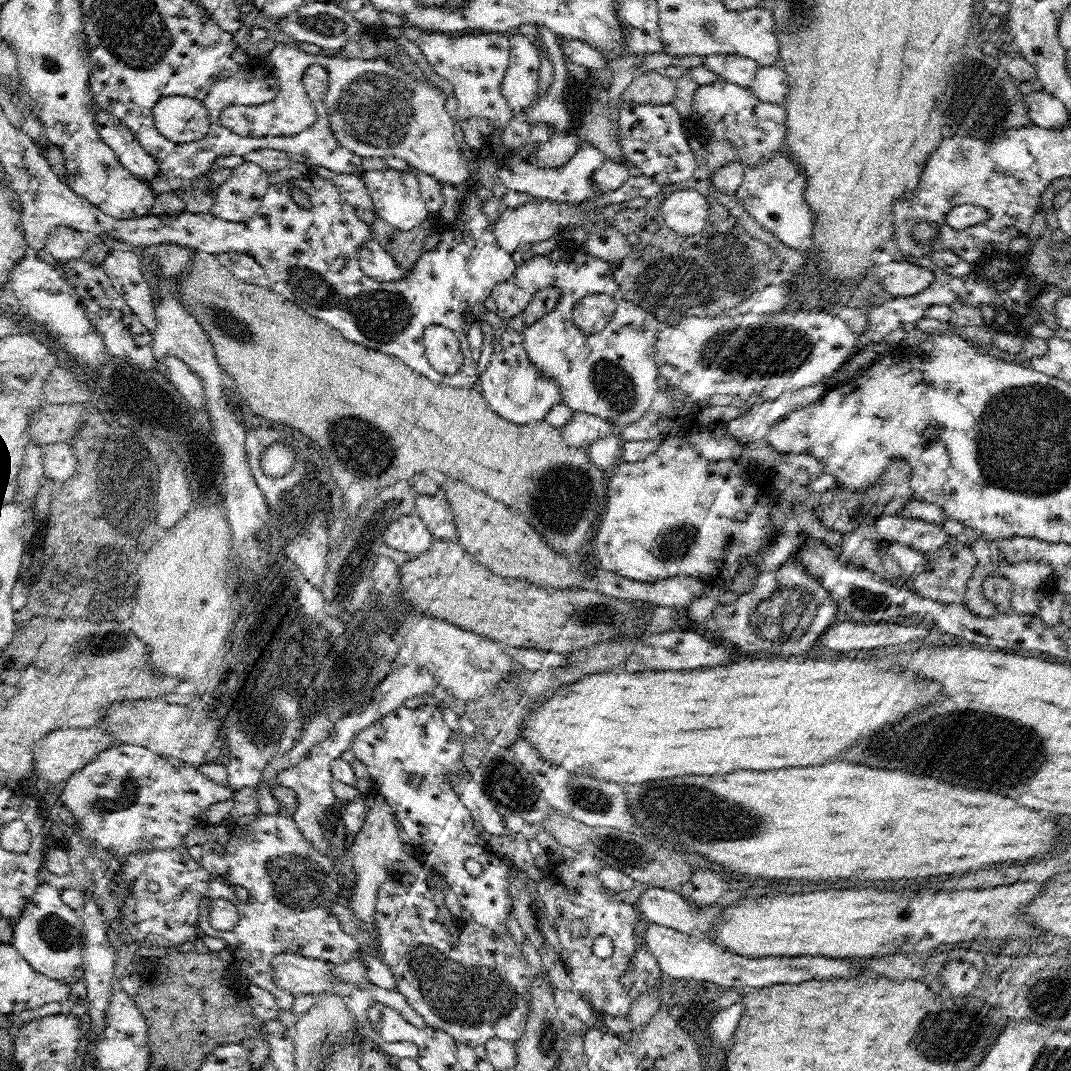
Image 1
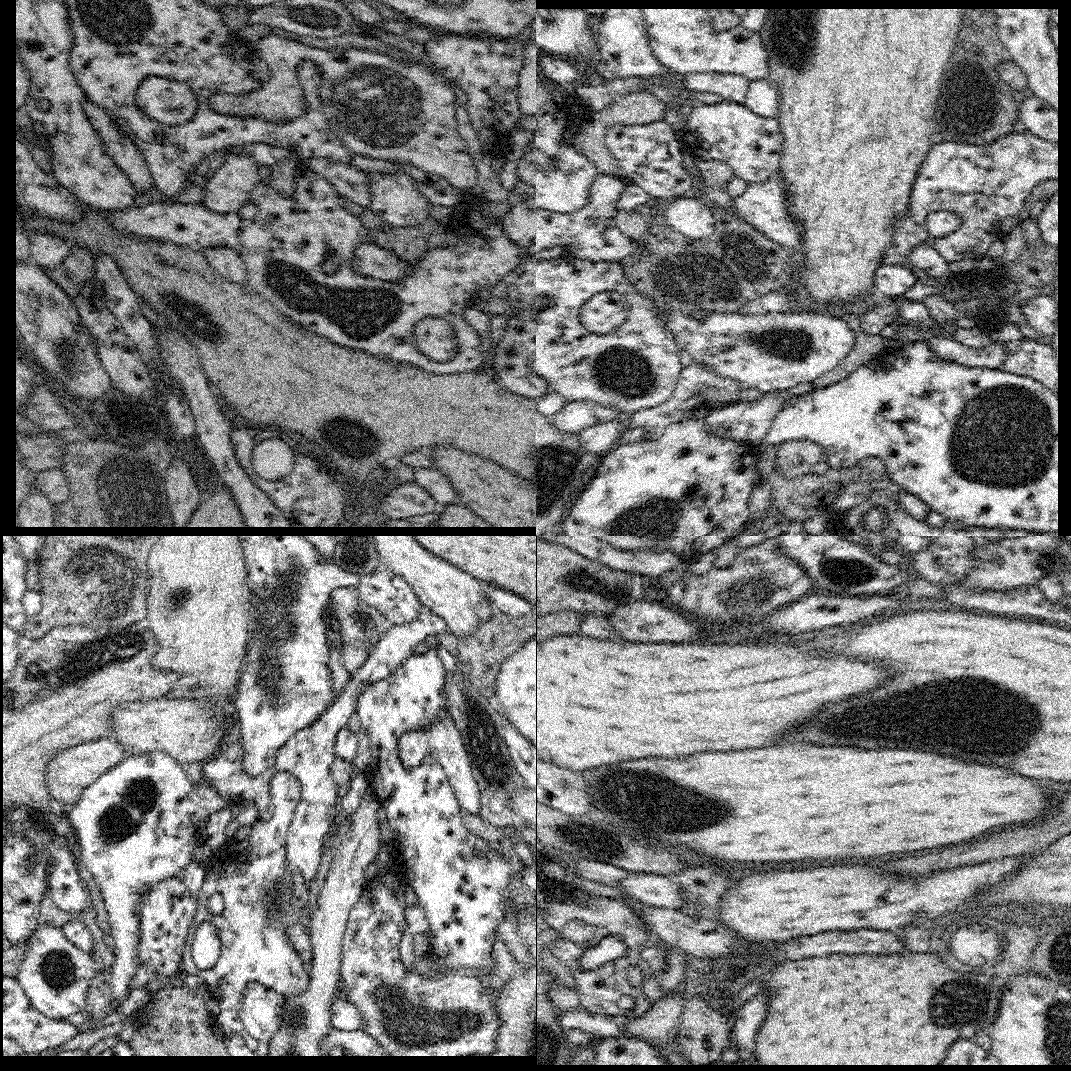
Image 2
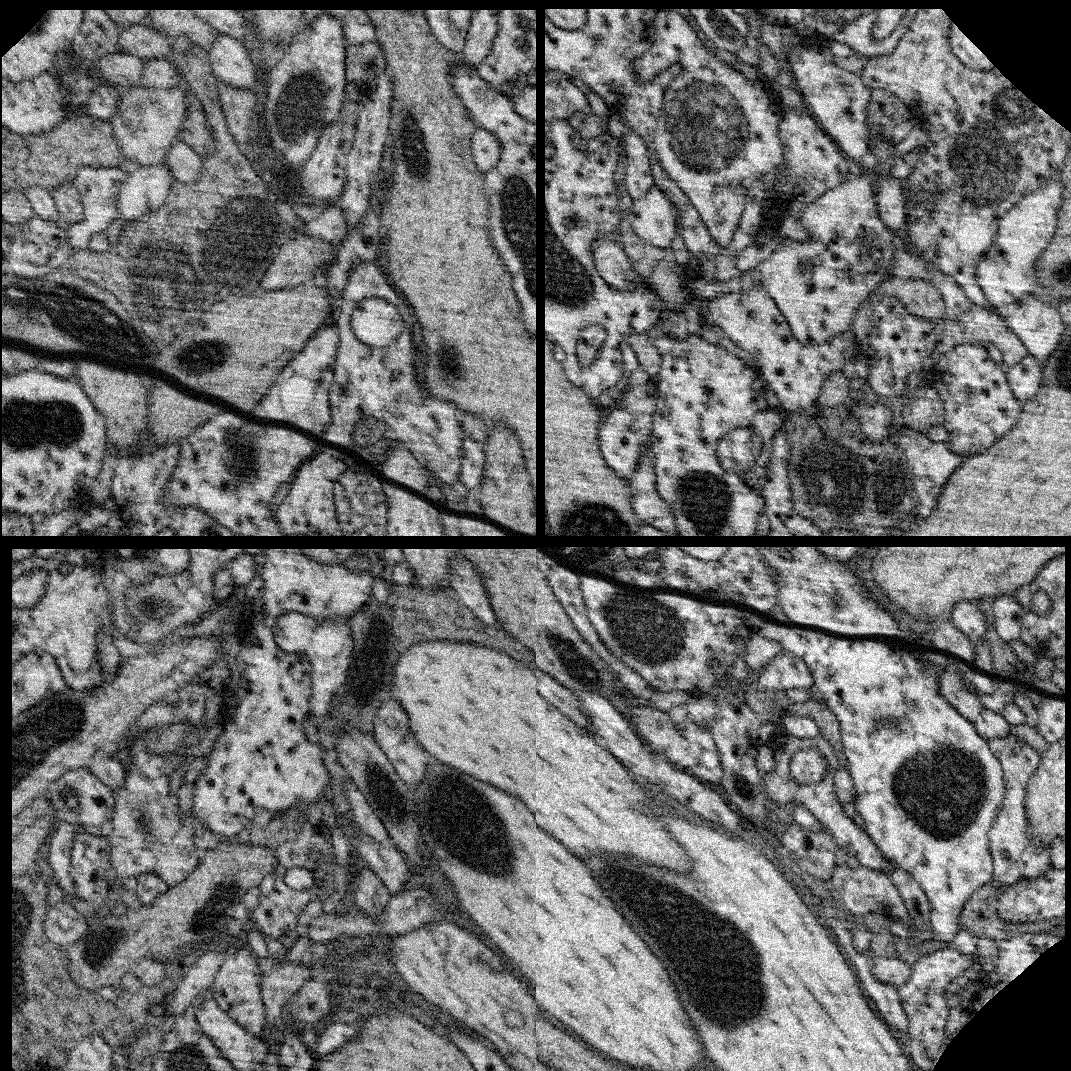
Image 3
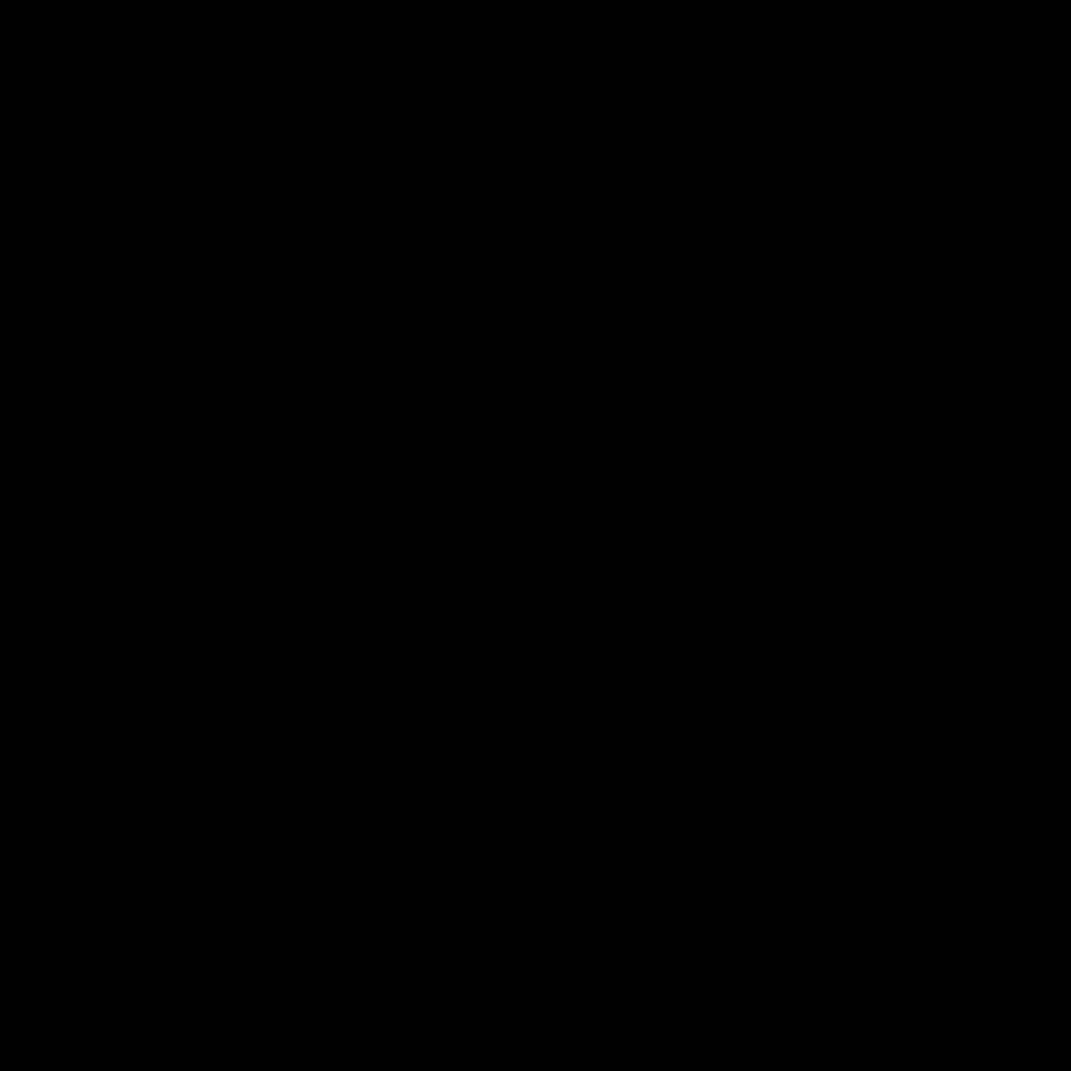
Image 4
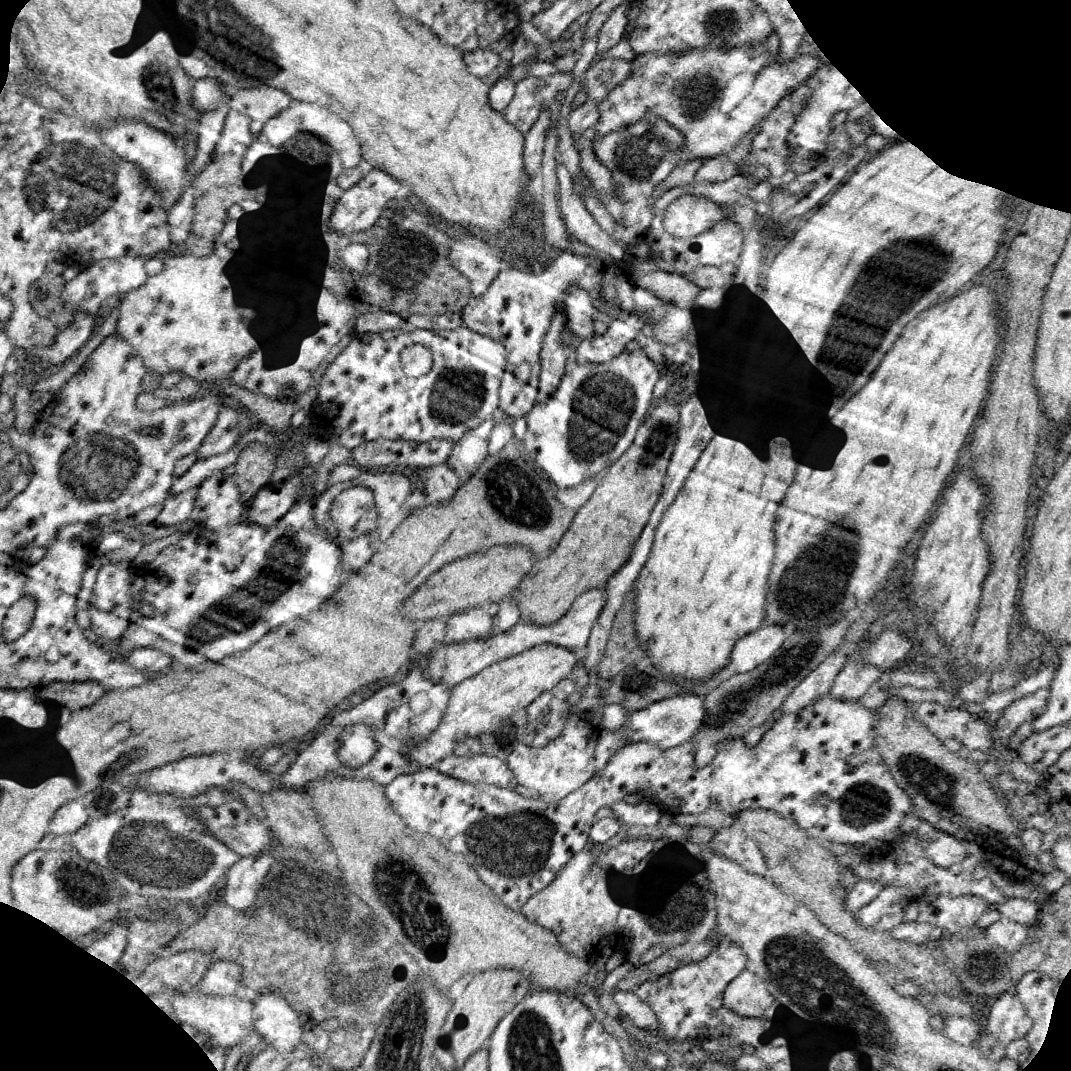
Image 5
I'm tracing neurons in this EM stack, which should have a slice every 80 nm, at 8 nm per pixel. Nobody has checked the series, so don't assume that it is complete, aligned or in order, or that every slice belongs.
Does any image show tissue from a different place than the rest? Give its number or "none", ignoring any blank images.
none

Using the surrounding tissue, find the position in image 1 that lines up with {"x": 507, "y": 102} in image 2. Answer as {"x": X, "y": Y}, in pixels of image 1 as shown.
{"x": 496, "y": 99}

